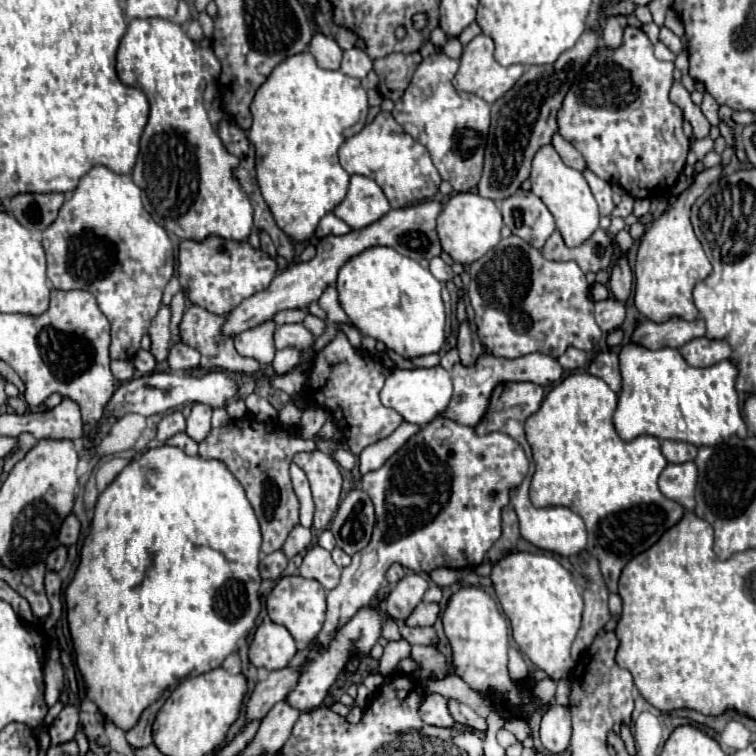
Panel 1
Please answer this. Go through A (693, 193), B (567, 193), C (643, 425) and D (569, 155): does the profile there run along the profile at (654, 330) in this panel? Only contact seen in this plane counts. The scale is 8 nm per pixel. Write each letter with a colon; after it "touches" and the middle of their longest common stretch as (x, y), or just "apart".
A: touches (669, 318)
B: apart
C: touches (652, 348)
D: apart

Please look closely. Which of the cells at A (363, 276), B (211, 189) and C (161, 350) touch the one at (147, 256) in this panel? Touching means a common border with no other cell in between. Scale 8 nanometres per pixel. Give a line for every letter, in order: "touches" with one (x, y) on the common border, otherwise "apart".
A: apart
B: touches (147, 210)
C: touches (153, 317)

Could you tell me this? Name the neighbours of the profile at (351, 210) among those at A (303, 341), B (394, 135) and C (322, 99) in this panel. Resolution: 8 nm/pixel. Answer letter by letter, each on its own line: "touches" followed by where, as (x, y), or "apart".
A: apart
B: touches (377, 184)
C: touches (344, 196)

